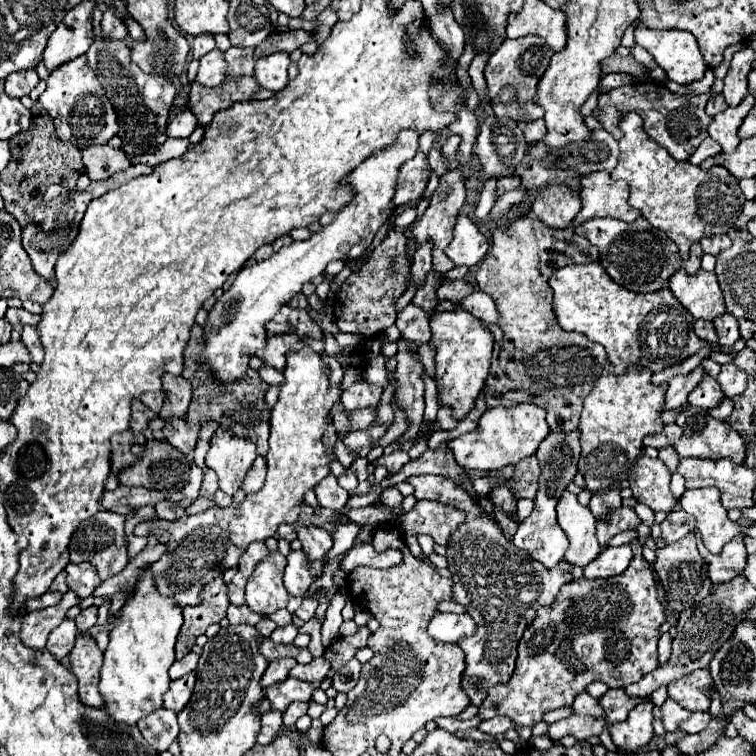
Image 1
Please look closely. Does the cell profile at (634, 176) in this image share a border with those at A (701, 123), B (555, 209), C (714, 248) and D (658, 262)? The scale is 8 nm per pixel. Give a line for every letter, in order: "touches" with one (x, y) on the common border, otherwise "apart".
A: touches (648, 135)
B: apart
C: touches (711, 235)
D: touches (665, 234)

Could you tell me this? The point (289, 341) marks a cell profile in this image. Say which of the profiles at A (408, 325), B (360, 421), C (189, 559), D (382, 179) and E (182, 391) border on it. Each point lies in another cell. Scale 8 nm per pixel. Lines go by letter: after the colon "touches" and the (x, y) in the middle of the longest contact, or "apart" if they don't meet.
A: apart
B: apart
C: touches (286, 360)
D: touches (264, 346)
E: apart

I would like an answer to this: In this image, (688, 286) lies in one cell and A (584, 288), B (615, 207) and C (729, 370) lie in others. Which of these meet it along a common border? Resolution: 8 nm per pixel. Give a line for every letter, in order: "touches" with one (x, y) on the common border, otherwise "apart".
A: touches (681, 302)
B: apart
C: apart

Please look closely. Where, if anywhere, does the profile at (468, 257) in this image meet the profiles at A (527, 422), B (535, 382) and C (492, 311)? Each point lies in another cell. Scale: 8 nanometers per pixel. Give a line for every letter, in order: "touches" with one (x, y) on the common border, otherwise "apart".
A: apart
B: touches (485, 254)
C: apart

